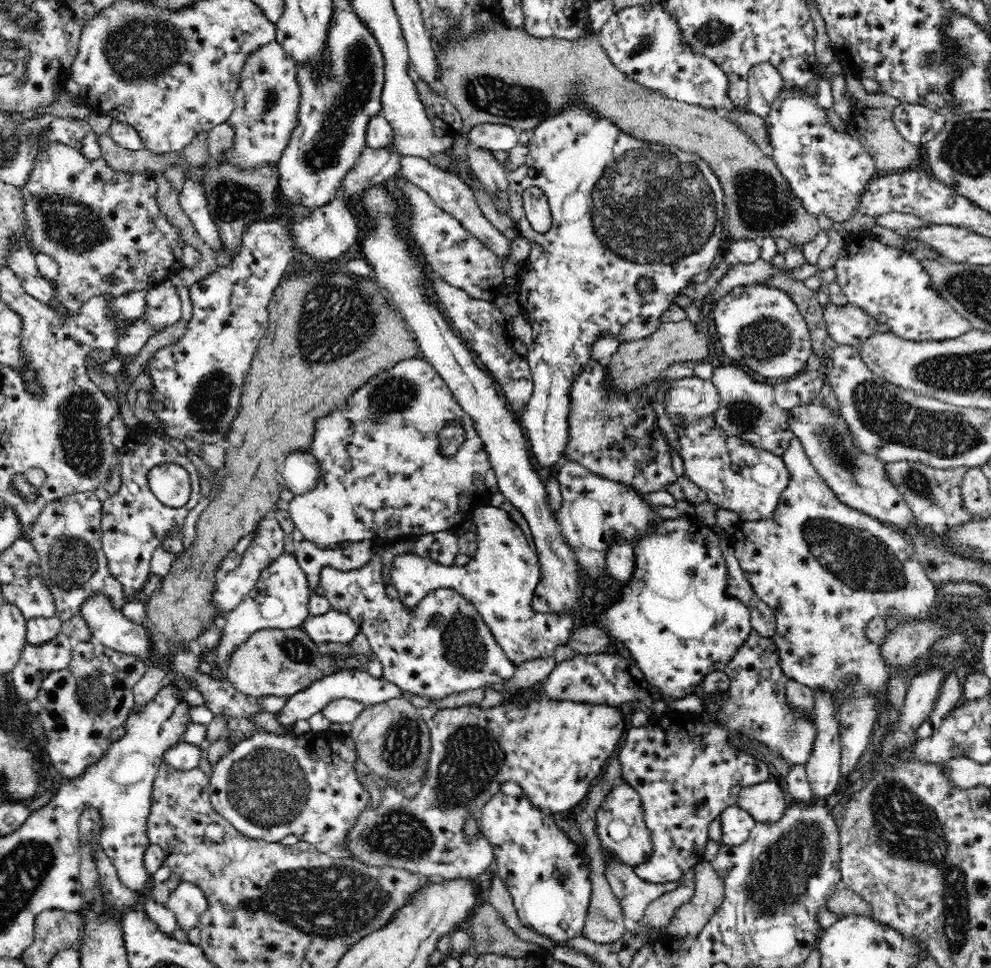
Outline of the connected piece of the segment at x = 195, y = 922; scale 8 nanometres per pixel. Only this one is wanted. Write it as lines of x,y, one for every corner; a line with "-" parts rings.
192,883
178,884
170,892
165,908
175,915
177,924
185,931
200,926
200,916
208,909
208,901
204,893

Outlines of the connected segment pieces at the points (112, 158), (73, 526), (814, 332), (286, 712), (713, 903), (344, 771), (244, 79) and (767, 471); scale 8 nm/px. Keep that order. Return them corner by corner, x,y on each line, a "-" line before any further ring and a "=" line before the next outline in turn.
109,133
98,135
98,144
102,158
118,172
144,173
149,171
154,173
164,170
183,158
178,151
156,154
146,148
137,151
122,148
=
76,492
50,501
32,524
24,526
21,537
28,539
37,552
41,584
48,587
56,616
62,621
80,614
81,604
96,592
105,593
119,610
127,603
122,585
107,568
102,544
102,514
103,503
94,492
=
780,272
780,274
772,276
772,278
766,282
767,286
784,290
794,301
794,304
796,304
808,325
813,352
820,358
821,362
823,362
825,359
824,354
827,353
822,344
828,336
826,319
824,319
824,315
822,315
822,308
818,303
818,295
816,292
808,289
804,283
804,281
792,280
789,274
785,274
785,272
=
343,670
338,671
323,679
316,680
310,687
302,692
287,697
286,705
277,714
277,719
285,727
297,720
308,720
310,716
321,712
322,708
331,700
341,698
351,698
356,702
362,702
362,705
379,704
390,699
403,697
406,692
395,685
393,682
382,678
374,678
367,670
=
710,861
699,862
694,867
694,876
695,891
690,902
676,910
666,928
666,934
674,939
698,936
712,914
723,904
725,884
=
333,727
288,736
256,731
232,745
228,754
213,765
209,776
211,805
246,839
280,842
294,834
299,841
311,844
318,852
350,849
351,831
359,816
367,810
370,792
356,777
356,753
346,745
345,738
=
276,41
257,48
245,57
239,72
240,88
234,98
235,109
227,120
235,128
235,146
224,163
240,169
249,169
262,165
276,165
280,160
282,151
289,143
293,128
297,125
300,85
297,84
296,65
295,60
=
713,415
706,419
700,419
692,426
674,425
676,434
679,437
680,457
684,462
685,480
687,483
696,484
708,495
708,501
738,513
741,521
755,521
772,518
775,508
778,505
781,493
791,482
791,472
780,456
772,455
762,448
752,447
738,437
728,437
719,427

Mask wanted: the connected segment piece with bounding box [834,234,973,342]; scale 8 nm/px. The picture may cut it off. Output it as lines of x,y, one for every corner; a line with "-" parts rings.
860,234
858,242
844,240
843,247
836,260
835,281
853,307
861,308
877,324
886,324
892,334
916,342
948,340
973,328
969,320
936,292
930,273
910,251
876,242
872,234

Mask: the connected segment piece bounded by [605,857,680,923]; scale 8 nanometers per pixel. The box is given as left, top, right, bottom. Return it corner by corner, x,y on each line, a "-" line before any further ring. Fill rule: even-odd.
618,857
610,859
605,866
605,877
619,898
624,917
637,923
644,918
644,912
653,900
676,889
680,882
680,879
664,883
643,881
630,865

